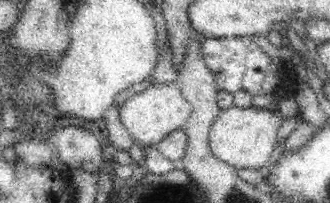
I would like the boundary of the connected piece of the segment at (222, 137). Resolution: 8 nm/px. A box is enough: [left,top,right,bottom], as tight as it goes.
[209,97,299,170]

